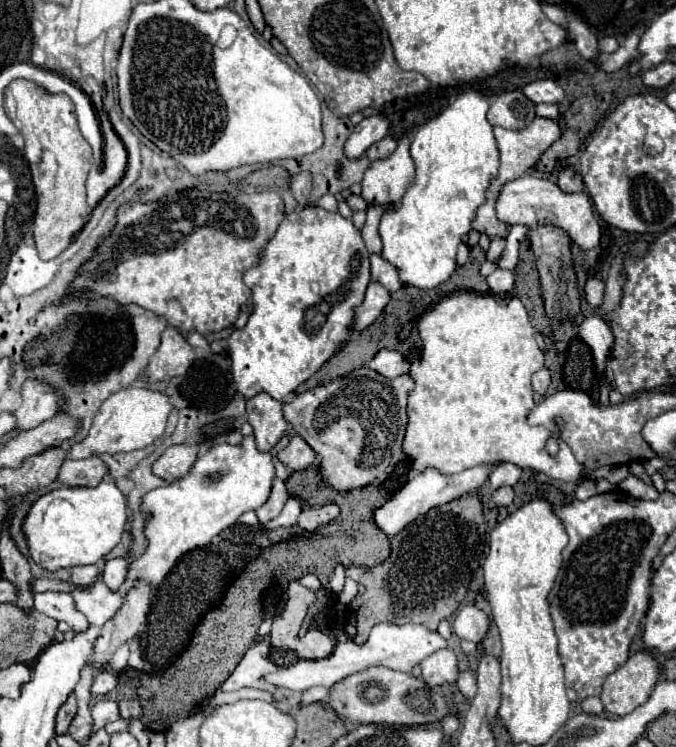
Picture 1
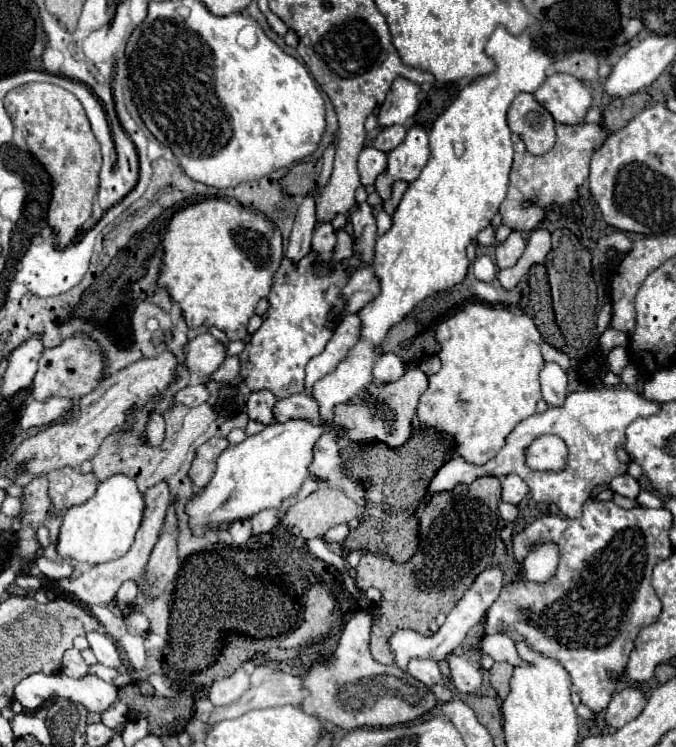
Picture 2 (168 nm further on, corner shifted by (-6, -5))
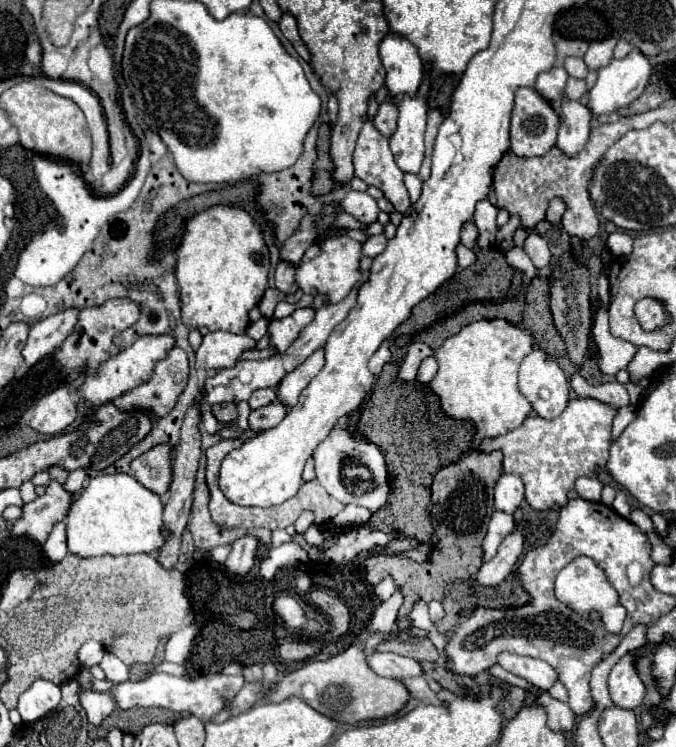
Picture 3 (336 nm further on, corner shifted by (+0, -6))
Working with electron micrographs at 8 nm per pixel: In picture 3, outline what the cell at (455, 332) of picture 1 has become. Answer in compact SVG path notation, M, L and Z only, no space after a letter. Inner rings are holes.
M506 320L472 322L436 350L440 368L430 388L442 396L442 408L446 408L450 416L474 420L480 436L494 438L506 434L518 428L532 410L530 402L518 392L518 368L532 348L534 340L530 332Z

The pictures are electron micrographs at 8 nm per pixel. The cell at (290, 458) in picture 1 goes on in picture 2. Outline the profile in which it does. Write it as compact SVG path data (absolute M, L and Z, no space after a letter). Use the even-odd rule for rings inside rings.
M326 431L314 445L314 461L308 471L318 479L326 481L330 487L340 487L348 497L352 497L360 507L364 507L364 489L358 481L348 479L342 471L342 461L338 455L336 431Z

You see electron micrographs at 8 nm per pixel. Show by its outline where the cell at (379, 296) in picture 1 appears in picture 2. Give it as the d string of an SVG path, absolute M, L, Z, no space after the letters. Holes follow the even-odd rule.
M348 313L340 321L326 349L314 359L310 359L310 363L306 365L306 393L312 391L312 385L318 379L322 379L326 373L338 367L338 363L348 355L348 351L358 343L358 339L360 339L360 315Z

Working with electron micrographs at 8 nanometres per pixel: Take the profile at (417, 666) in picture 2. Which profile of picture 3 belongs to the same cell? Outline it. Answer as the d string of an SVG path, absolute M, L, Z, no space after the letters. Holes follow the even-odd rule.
M374 652L366 656L368 666L378 674L386 678L402 678L402 676L420 676L422 668L416 660L404 658L392 652Z

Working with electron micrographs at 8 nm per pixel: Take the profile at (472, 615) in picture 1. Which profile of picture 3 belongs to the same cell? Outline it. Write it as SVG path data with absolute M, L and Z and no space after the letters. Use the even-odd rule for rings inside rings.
M502 652L502 656L498 656L498 664L502 668L506 668L508 672L528 680L530 684L534 684L540 690L550 690L554 686L554 682L558 682L558 672L542 660Z

